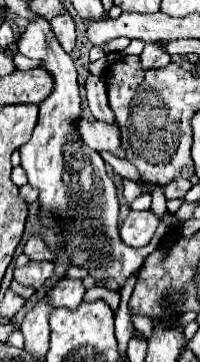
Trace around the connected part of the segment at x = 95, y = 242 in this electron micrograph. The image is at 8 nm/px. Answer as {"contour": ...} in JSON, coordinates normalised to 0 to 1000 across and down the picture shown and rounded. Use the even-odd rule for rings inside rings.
{"contour":[[[225,52],[145,64],[95,108],[95,146],[155,163],[195,163],[205,185],[265,213],[275,229],[265,257],[195,285],[195,329],[155,390],[95,412],[105,461],[135,472],[145,506],[195,522],[215,616],[265,622],[275,594],[295,594],[325,616],[325,693],[355,710],[365,732],[445,743],[455,765],[475,771],[575,771],[595,787],[615,787],[635,765],[655,765],[665,749],[715,732],[725,710],[795,682],[795,666],[885,627],[895,605],[885,594],[825,594],[815,616],[795,616],[795,633],[735,682],[665,688],[605,666],[585,633],[595,555],[575,539],[575,511],[525,478],[515,434],[485,417],[425,406],[395,362],[375,356],[375,334],[405,329],[415,301],[365,163],[305,135],[245,58]]]}

